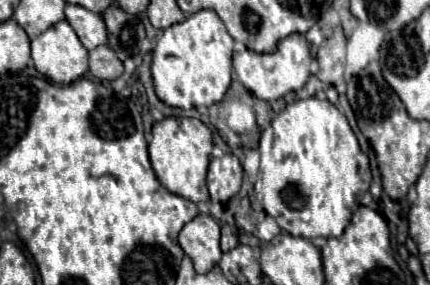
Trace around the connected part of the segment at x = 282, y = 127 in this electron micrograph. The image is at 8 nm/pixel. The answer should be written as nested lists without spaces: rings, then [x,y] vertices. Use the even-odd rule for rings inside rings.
[[[296,100],[262,132],[258,150],[262,160],[254,192],[266,214],[292,236],[340,236],[372,182],[368,155],[360,150],[346,116],[328,100]]]

